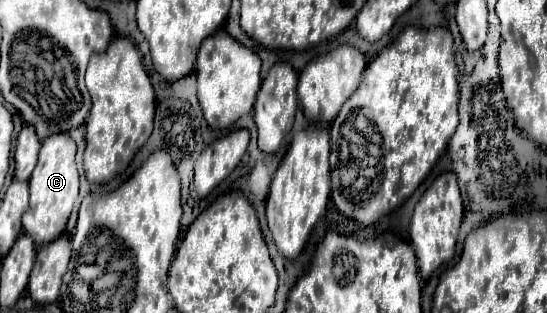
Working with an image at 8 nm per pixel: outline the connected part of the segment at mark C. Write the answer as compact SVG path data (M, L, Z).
M51 134L41 142L39 162L31 174L29 186L29 208L23 214L23 232L33 238L37 246L51 242L57 234L65 232L67 218L73 210L77 192L79 192L79 174L75 168L77 144L69 134Z

